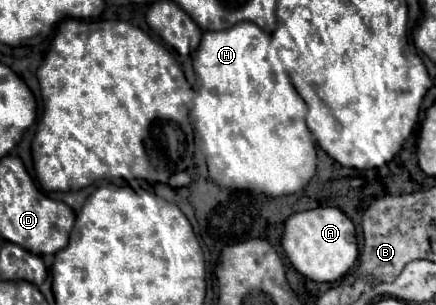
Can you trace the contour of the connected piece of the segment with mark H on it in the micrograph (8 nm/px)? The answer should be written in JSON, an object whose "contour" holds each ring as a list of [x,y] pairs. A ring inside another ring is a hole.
{"contour":[[[243,21],[225,31],[205,31],[201,45],[192,54],[192,65],[199,84],[193,99],[193,125],[203,143],[211,179],[223,187],[249,189],[281,197],[301,191],[315,175],[315,141],[305,125],[305,103],[287,77],[287,63],[297,57],[293,39],[273,39],[273,33],[261,31],[255,23]]]}

